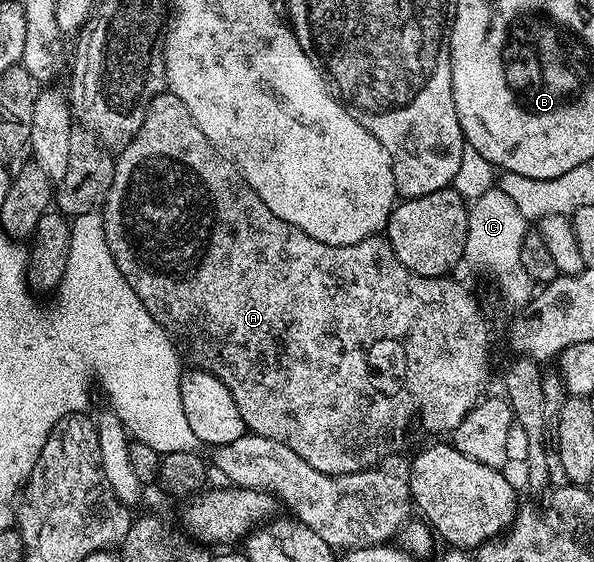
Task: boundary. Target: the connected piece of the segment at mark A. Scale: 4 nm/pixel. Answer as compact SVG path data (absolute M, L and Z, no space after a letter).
M164 93L151 99L145 121L141 121L141 129L137 129L133 141L129 141L129 145L118 152L113 185L109 185L109 197L103 202L101 214L109 253L113 253L113 261L117 261L117 269L121 269L133 293L141 297L145 309L149 309L149 313L165 328L167 334L177 340L185 355L187 350L188 357L195 362L192 364L200 371L217 376L225 389L229 389L233 401L237 401L237 409L248 432L270 437L272 441L281 441L281 445L289 445L289 449L293 449L301 461L309 461L309 465L321 473L348 475L378 468L379 459L402 445L403 434L414 421L415 415L419 415L425 430L451 433L488 394L491 343L487 340L483 311L478 301L471 296L469 288L462 287L455 277L421 277L405 269L405 265L397 261L397 253L393 253L390 243L379 235L371 235L353 245L334 247L309 237L309 233L297 229L297 225L289 225L289 221L281 221L281 217L277 217L277 213L273 213L273 209L269 209L269 205L265 205L265 201L253 193L245 177L235 168L235 162L226 159L211 144L209 137L197 129L197 121L193 121L193 113L185 109L185 101L181 101L181 97Z

